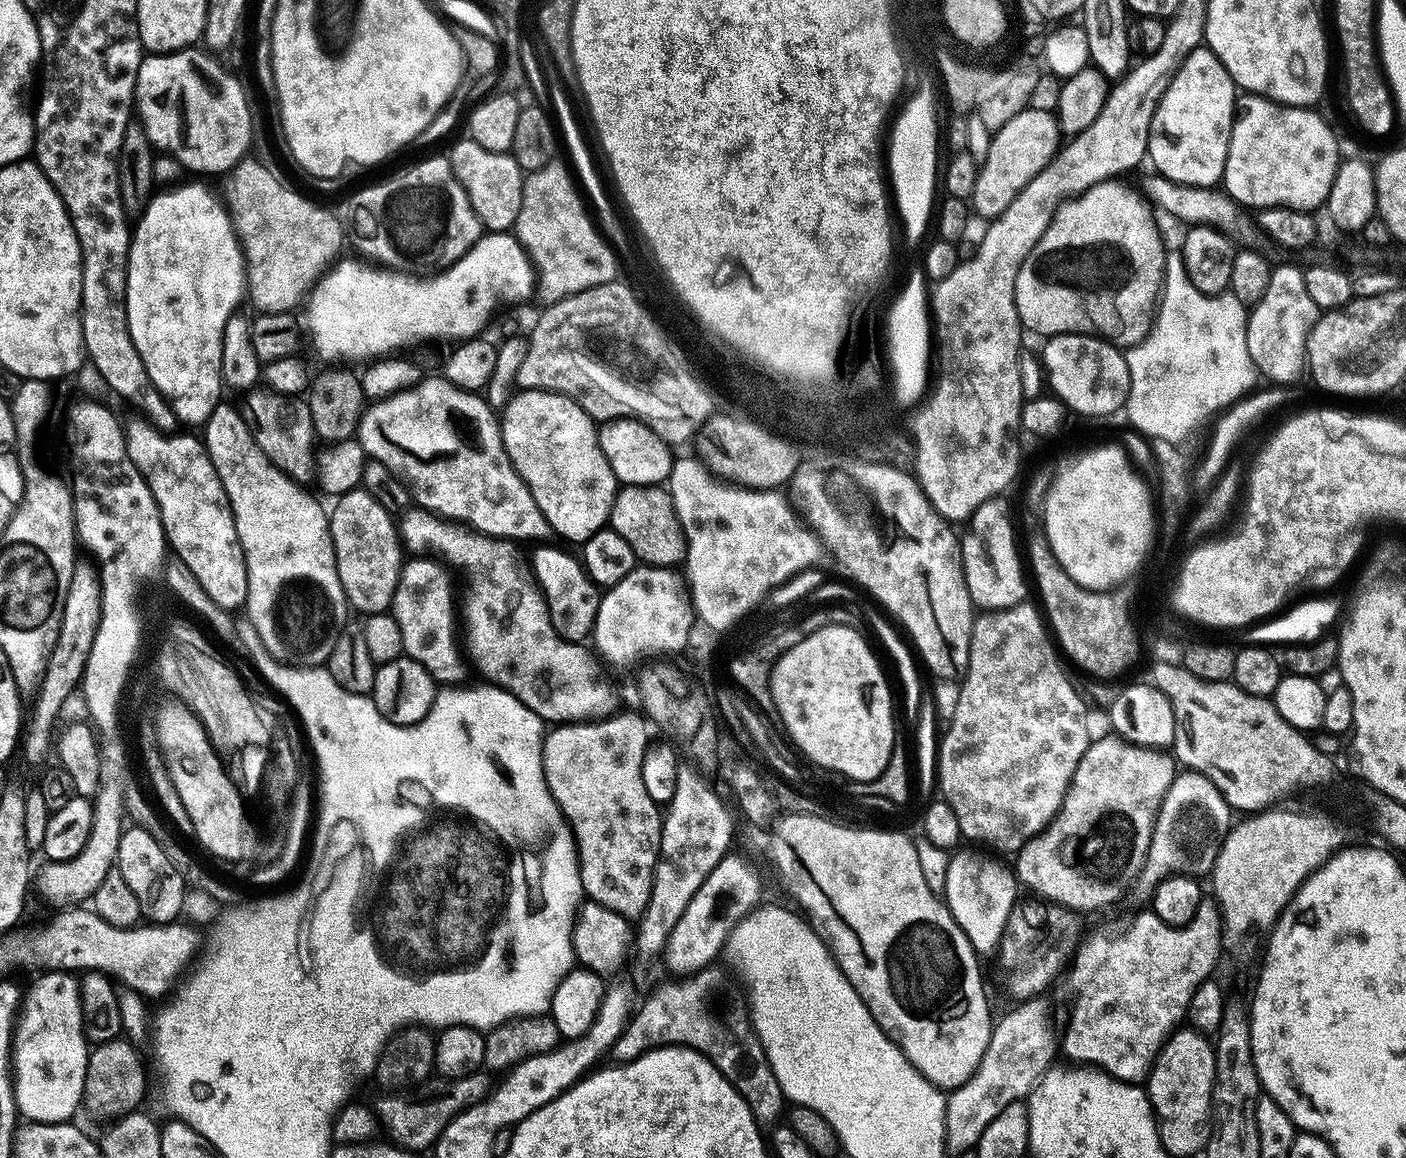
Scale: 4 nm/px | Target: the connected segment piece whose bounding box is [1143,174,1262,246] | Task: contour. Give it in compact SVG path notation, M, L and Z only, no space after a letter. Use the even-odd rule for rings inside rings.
M1152 174L1152 177L1145 182L1144 188L1143 191L1146 193L1147 199L1159 211L1169 212L1176 216L1185 226L1205 224L1208 228L1217 228L1240 246L1256 246L1259 245L1256 243L1259 242L1260 238L1262 239L1261 233L1258 231L1257 221L1253 217L1251 220L1248 217L1251 215L1219 187L1199 188L1189 184L1176 184L1172 180L1167 180L1165 176Z

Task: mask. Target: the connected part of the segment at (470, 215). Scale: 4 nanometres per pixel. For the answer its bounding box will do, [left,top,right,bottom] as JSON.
[344,155,482,278]

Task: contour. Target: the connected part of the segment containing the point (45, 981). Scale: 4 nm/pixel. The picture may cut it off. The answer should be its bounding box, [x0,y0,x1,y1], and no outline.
[10,970,90,1124]

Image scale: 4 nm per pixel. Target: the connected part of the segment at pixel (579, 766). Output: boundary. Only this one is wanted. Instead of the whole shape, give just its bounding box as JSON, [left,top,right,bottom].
[544,711,662,922]

